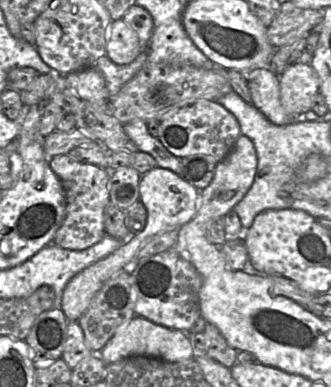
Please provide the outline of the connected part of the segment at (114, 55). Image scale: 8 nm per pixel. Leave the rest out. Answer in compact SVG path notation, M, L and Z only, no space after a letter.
M122 19L113 20L110 24L106 56L118 65L131 63L146 45L142 45L138 34Z

